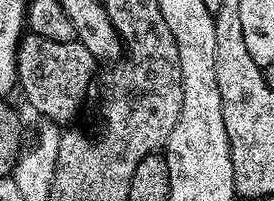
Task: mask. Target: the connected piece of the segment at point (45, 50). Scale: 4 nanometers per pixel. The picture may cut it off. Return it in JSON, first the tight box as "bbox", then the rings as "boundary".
{"bbox":[16,32,96,123],"boundary":[[[27,32],[25,36],[23,36],[22,40],[18,42],[18,58],[16,59],[16,71],[17,71],[17,80],[16,85],[17,88],[20,90],[22,88],[22,93],[26,96],[26,101],[28,104],[31,105],[32,108],[35,109],[38,113],[43,113],[46,116],[45,120],[50,123],[70,123],[74,116],[78,113],[78,108],[81,107],[82,104],[86,101],[86,96],[91,96],[92,93],[92,86],[95,84],[96,81],[96,73],[94,77],[94,68],[96,68],[96,62],[94,56],[90,54],[88,51],[88,47],[84,47],[79,43],[77,39],[73,41],[69,41],[68,43],[56,43],[52,39],[40,39],[40,35],[36,35],[32,32]]]}

